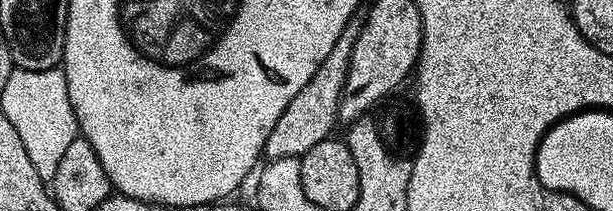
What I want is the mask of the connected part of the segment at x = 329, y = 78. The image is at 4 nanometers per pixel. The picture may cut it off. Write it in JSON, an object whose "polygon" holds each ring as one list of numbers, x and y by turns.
{"polygon":[[354,21,346,26,344,33,340,33,336,45,332,45,332,53,328,53,328,57,324,57,324,65,320,65,320,69,316,69,310,84,304,89,300,89,300,93,296,93,296,97,292,97,292,105,288,105,288,109,284,109,280,121,276,121,272,139,275,144,278,142,280,146,286,147,282,149,298,147,299,152,307,151,309,147,316,145,319,139,327,138,333,132,330,130,333,129,334,123,336,124,338,119,338,105,342,98,342,90,346,87,350,58,352,49,356,45,358,29,359,24]]}

